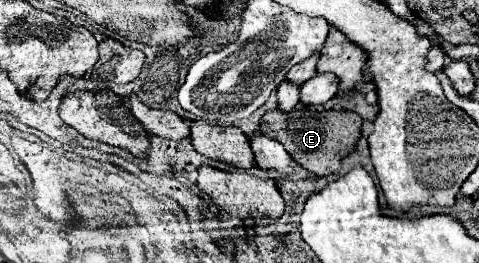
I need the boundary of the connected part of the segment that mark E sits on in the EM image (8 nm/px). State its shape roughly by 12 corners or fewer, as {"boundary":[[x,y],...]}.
{"boundary":[[345,110],[265,112],[261,132],[315,176],[331,176],[361,138]]}

